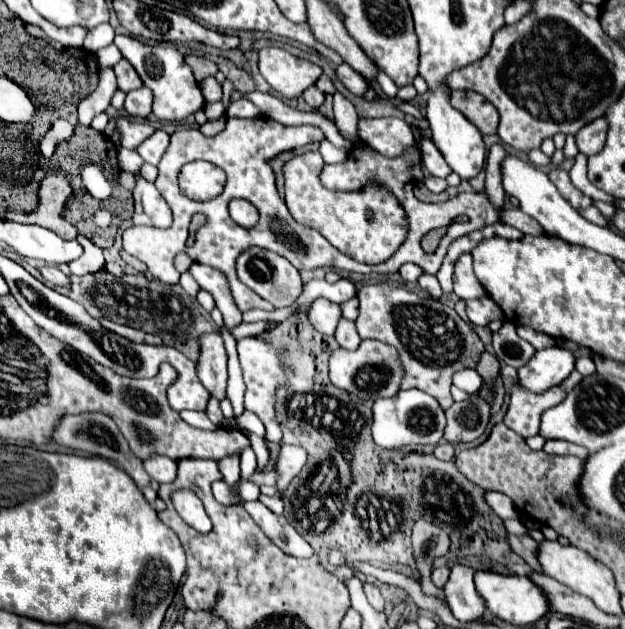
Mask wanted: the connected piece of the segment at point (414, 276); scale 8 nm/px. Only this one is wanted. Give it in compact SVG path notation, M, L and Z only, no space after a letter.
M405 263L405 265L399 269L399 273L401 273L401 277L403 277L405 281L417 281L419 275L423 273L423 269L417 267L417 265L413 265L413 263Z

